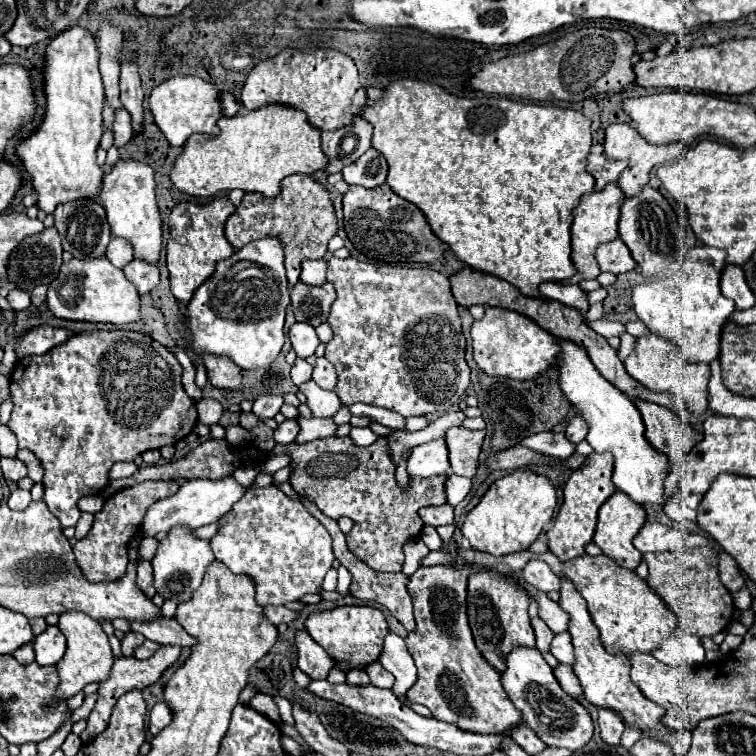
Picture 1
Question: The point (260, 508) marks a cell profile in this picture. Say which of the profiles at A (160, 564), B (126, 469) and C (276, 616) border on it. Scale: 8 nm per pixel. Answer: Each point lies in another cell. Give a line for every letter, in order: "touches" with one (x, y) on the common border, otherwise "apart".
A: touches (212, 550)
B: apart
C: touches (273, 605)

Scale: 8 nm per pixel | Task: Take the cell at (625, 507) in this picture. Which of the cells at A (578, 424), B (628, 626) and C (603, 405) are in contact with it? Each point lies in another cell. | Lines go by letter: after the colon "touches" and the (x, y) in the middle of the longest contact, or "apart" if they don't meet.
A: apart
B: touches (615, 562)
C: touches (629, 497)

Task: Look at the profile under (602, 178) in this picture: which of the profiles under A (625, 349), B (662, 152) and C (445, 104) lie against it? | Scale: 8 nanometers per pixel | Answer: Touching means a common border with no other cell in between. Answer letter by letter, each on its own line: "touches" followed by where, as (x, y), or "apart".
A: apart
B: touches (617, 159)
C: touches (589, 172)

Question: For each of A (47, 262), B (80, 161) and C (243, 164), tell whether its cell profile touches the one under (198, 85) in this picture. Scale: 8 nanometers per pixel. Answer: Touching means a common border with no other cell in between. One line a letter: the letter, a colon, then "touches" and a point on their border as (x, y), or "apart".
A: apart
B: apart
C: touches (205, 133)

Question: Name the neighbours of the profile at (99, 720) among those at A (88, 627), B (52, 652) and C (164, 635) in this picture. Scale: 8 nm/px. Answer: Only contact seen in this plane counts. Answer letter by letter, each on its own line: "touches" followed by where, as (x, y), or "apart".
A: touches (109, 671)
B: apart
C: touches (171, 644)

